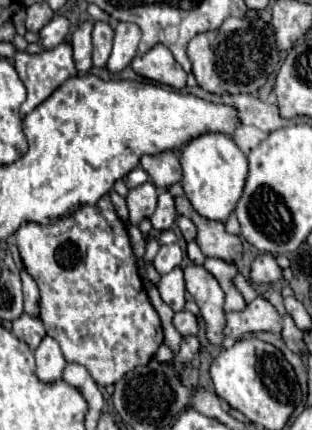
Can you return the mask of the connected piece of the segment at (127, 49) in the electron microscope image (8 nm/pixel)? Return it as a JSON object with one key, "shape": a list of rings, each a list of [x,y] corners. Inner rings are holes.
{"shape":[[[118,22],[114,26],[114,32],[116,32],[114,34],[114,48],[112,48],[112,54],[110,54],[110,60],[108,60],[106,68],[112,74],[118,74],[132,62],[132,58],[138,52],[140,28],[136,24],[122,24],[122,22]]]}

